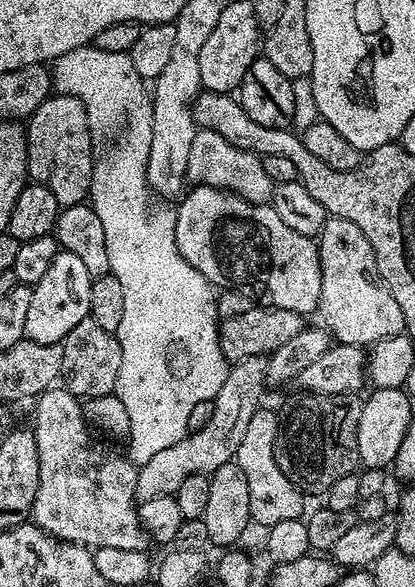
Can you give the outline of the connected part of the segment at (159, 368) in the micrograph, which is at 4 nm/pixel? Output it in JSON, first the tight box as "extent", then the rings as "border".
{"extent":[50,43,253,466],"border":[[[93,43],[82,45],[73,51],[65,51],[65,55],[55,58],[50,66],[51,84],[56,94],[64,97],[77,99],[85,107],[85,115],[89,119],[89,131],[91,132],[91,148],[95,159],[95,166],[91,172],[91,191],[89,201],[97,211],[101,219],[101,227],[105,230],[105,251],[109,251],[109,267],[111,268],[110,276],[121,283],[121,292],[125,294],[125,311],[121,314],[121,327],[117,334],[121,343],[121,371],[117,371],[117,383],[115,384],[115,396],[121,399],[125,407],[125,412],[129,414],[129,436],[125,439],[126,456],[135,462],[136,466],[149,463],[153,455],[158,455],[160,451],[165,451],[165,447],[173,447],[173,443],[181,443],[181,439],[186,437],[189,432],[189,415],[193,412],[193,407],[202,401],[214,401],[215,396],[221,391],[221,383],[225,383],[229,363],[225,359],[221,347],[219,346],[219,327],[221,318],[226,319],[233,315],[241,315],[241,311],[252,308],[253,302],[250,297],[240,293],[238,289],[231,287],[215,301],[216,290],[197,271],[195,267],[189,267],[177,251],[177,239],[175,238],[175,209],[155,209],[151,211],[151,200],[153,194],[151,186],[147,183],[147,164],[149,163],[149,143],[153,143],[153,107],[151,106],[151,93],[149,92],[148,82],[141,76],[137,75],[137,67],[133,67],[133,59],[130,53],[121,51],[101,51]]]}

